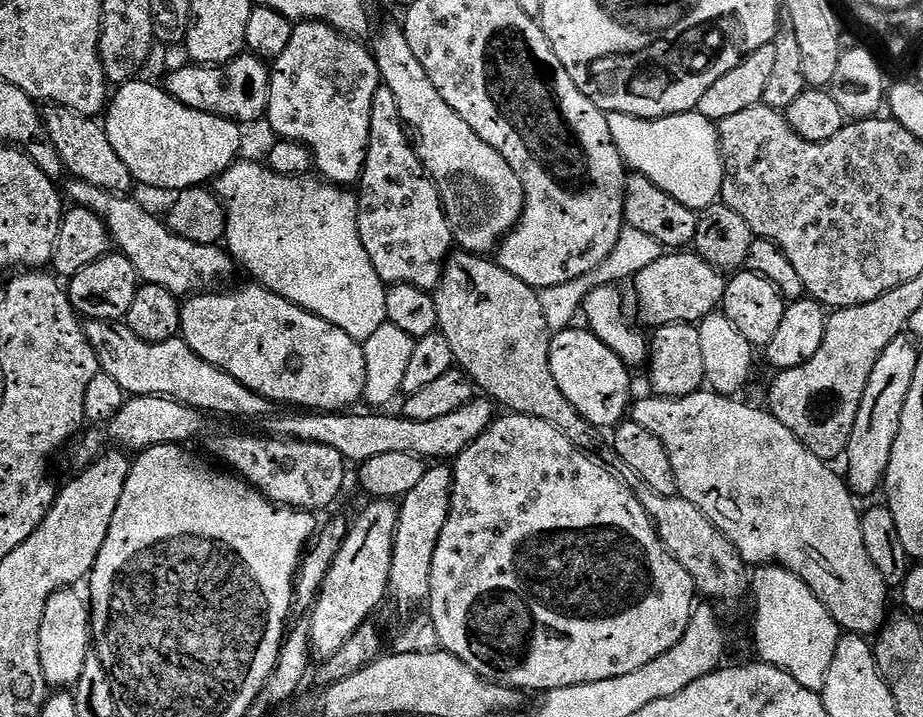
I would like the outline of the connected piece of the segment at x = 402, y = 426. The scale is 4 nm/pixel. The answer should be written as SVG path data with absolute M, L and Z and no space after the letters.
M473 398L470 402L466 402L466 406L462 406L459 410L454 410L454 414L446 414L443 418L433 418L430 422L414 422L413 420L408 420L403 414L396 414L396 416L384 416L388 414L381 414L376 410L364 410L361 416L348 416L347 411L342 412L312 412L311 414L292 414L296 416L279 416L279 414L273 415L271 419L267 421L268 428L267 431L271 433L273 437L279 438L281 440L301 440L302 442L316 442L322 446L330 446L333 450L338 450L338 454L344 456L345 461L354 462L353 465L359 466L365 464L370 458L375 458L378 454L414 454L419 456L421 460L425 462L448 462L453 458L460 455L462 450L466 450L469 444L472 444L485 430L488 429L489 424L492 423L494 419L494 413L492 413L492 408L494 409L494 404L491 399L488 398Z

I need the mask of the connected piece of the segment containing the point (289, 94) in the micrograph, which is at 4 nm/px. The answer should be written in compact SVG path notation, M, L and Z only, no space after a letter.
M306 20L293 27L290 43L282 54L278 54L270 72L266 124L277 132L275 135L279 139L306 145L312 152L315 171L327 183L337 186L360 183L369 142L370 106L374 106L374 94L382 87L376 59L367 47L360 44L363 43L359 39L349 38L320 20Z

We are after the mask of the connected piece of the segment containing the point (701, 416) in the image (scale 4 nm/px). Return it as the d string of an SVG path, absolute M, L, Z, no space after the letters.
M701 390L689 396L683 396L680 400L671 400L655 394L648 394L645 400L639 400L637 399L631 405L630 419L638 422L638 426L650 430L650 434L654 434L654 438L658 438L662 442L662 446L666 446L666 454L670 454L670 466L674 466L678 495L684 500L689 500L694 506L698 506L698 510L702 510L702 514L706 514L706 518L710 518L710 522L716 529L723 532L725 538L736 547L738 554L744 559L745 565L776 565L790 570L798 578L802 578L802 582L806 582L806 586L810 586L810 590L814 590L818 602L822 602L822 606L826 606L826 610L830 610L834 622L845 633L865 638L875 637L879 633L890 616L890 611L888 612L890 586L884 581L882 574L878 574L874 562L870 562L870 554L866 554L866 542L862 542L862 526L860 525L862 512L859 507L856 509L857 497L849 488L847 479L841 473L839 476L832 469L835 467L831 463L819 460L813 452L806 450L806 446L802 446L802 442L798 442L798 438L794 438L794 434L790 434L790 430L786 430L786 426L782 426L782 422L778 422L778 418L774 418L771 411L765 410L763 407L761 407L762 409L755 408L752 404L743 404L740 398L719 396L714 391Z

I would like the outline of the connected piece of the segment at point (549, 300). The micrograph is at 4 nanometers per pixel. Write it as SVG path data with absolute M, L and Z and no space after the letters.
M626 226L622 230L614 250L610 250L610 258L606 258L606 262L602 262L602 266L590 270L590 274L582 274L582 278L574 278L574 282L562 282L562 286L539 289L542 314L546 314L546 326L549 332L555 334L573 327L575 320L572 319L578 316L583 309L584 300L588 297L589 292L601 288L604 284L615 285L620 282L616 280L631 281L642 270L646 270L646 266L658 262L658 258L665 255L665 252L665 248L658 242L654 242L654 238L649 238L644 231Z

